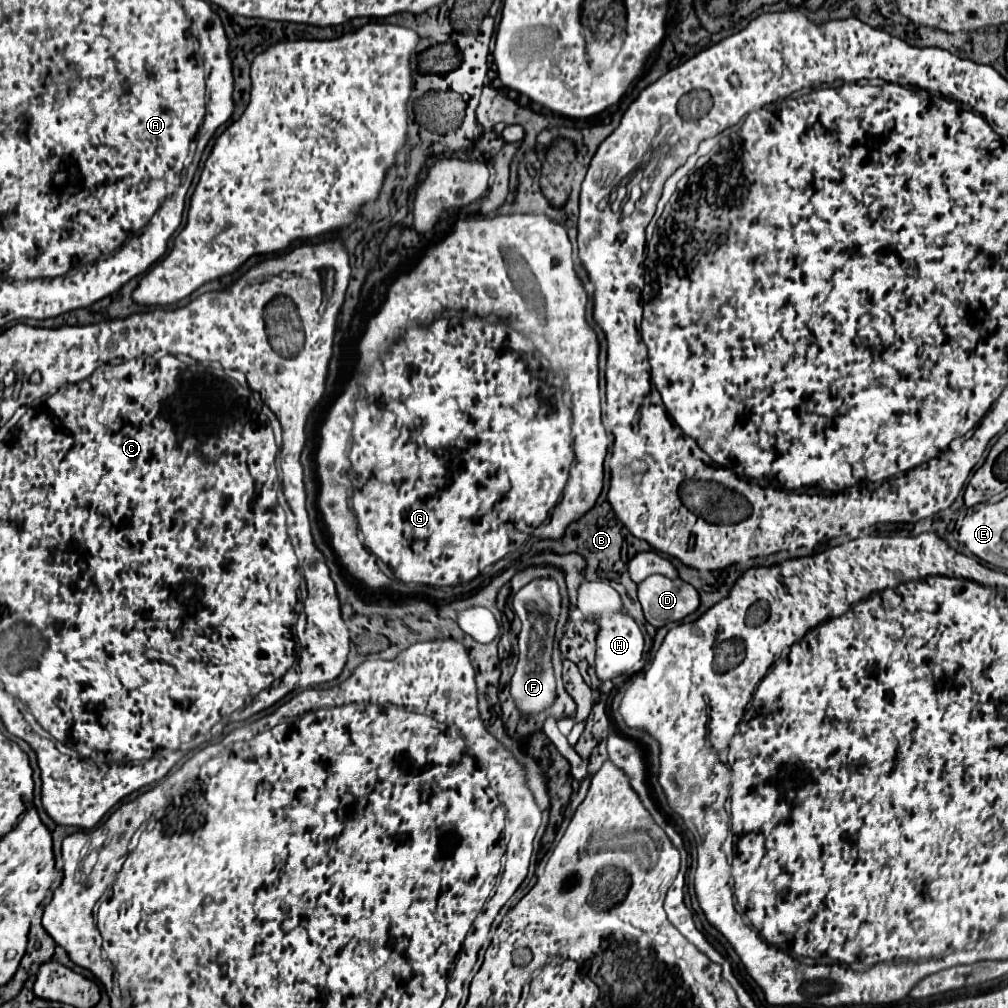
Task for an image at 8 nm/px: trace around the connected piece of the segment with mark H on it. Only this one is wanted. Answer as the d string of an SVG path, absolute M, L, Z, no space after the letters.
M584 581L578 589L578 609L584 619L598 625L596 637L596 673L600 681L610 681L622 675L624 669L634 669L642 659L644 637L638 623L624 611L622 599L616 589L604 581Z

